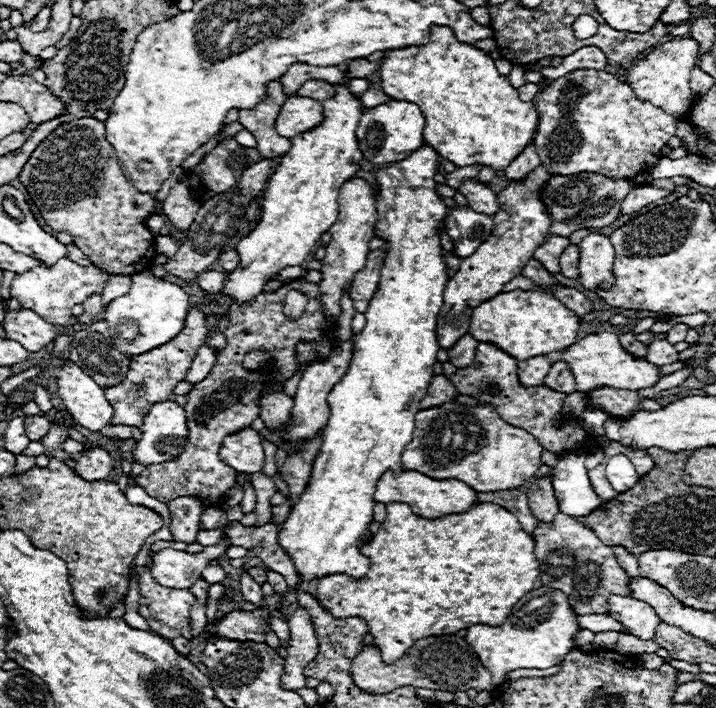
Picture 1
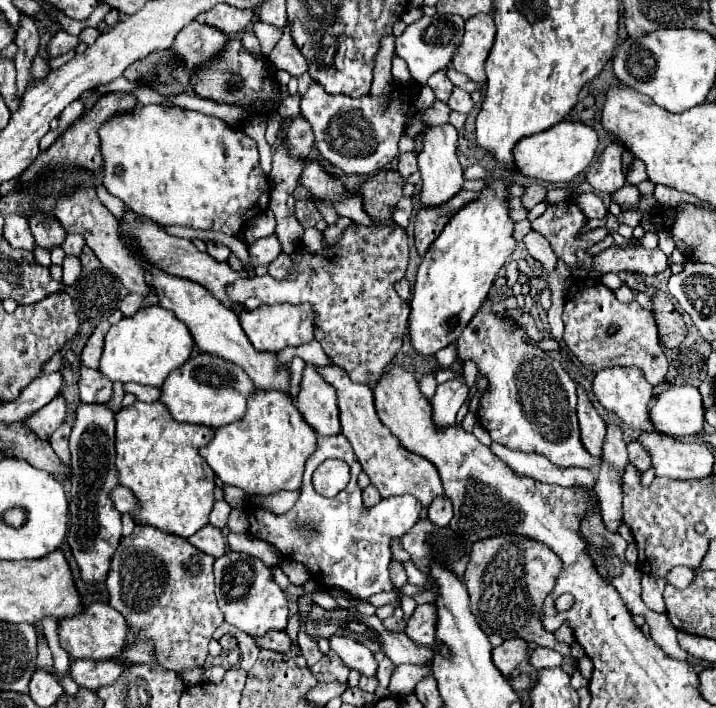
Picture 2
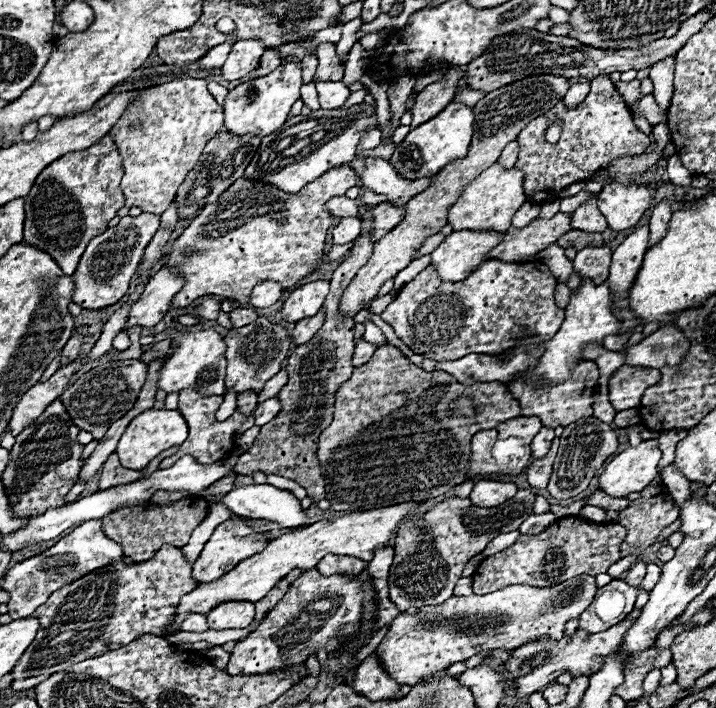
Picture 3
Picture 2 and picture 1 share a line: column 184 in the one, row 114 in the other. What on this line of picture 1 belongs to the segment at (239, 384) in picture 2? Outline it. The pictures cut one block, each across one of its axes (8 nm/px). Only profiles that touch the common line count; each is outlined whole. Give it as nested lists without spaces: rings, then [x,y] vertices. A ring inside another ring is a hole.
[[[390,100],[374,108],[366,108],[356,128],[356,138],[360,150],[364,152],[364,158],[372,164],[388,164],[388,162],[404,160],[424,144],[422,138],[424,122],[426,120],[422,116],[422,110],[416,104],[406,100]]]

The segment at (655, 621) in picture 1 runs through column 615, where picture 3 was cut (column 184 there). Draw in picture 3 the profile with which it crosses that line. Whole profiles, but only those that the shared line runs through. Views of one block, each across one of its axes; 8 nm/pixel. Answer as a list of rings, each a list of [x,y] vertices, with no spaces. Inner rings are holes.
[[[406,502],[406,504],[394,504],[390,508],[376,508],[376,510],[366,510],[366,512],[352,512],[348,516],[340,516],[330,520],[320,520],[314,522],[310,526],[304,526],[300,530],[294,530],[290,534],[282,534],[276,540],[272,540],[266,550],[262,550],[260,554],[254,554],[246,560],[242,560],[242,564],[238,564],[234,570],[230,570],[226,576],[222,576],[216,582],[208,582],[208,584],[198,584],[198,588],[194,588],[192,592],[184,594],[176,612],[176,620],[170,628],[166,628],[164,634],[178,630],[178,622],[182,622],[182,616],[188,616],[190,612],[210,612],[210,608],[214,608],[216,604],[222,604],[226,600],[248,600],[248,602],[258,602],[262,600],[290,570],[294,568],[314,568],[318,564],[318,560],[322,560],[322,556],[326,554],[346,554],[346,556],[354,556],[358,560],[370,562],[374,556],[376,548],[382,548],[390,542],[390,536],[394,532],[394,528],[400,526],[400,522],[406,516],[414,516],[426,512],[426,502],[416,504],[416,502]]]

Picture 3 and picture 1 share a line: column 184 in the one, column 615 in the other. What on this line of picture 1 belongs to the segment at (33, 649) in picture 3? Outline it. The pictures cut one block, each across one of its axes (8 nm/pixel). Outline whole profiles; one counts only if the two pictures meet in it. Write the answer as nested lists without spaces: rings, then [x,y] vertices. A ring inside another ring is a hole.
[[[558,512],[552,522],[538,522],[534,534],[538,540],[536,558],[540,562],[542,584],[566,592],[576,614],[608,614],[606,600],[610,594],[630,594],[626,588],[628,574],[618,566],[612,548],[602,544],[602,540],[576,518]],[[564,558],[572,558],[574,562],[564,566]]]

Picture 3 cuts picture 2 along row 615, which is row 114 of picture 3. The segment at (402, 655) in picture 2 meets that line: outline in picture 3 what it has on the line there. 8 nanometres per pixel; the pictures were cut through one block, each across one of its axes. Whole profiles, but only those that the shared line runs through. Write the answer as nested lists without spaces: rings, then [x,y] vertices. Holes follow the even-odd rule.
[[[352,106],[348,110],[320,108],[308,116],[294,116],[286,120],[278,132],[272,132],[262,140],[250,166],[244,172],[244,178],[256,178],[274,188],[282,188],[288,194],[296,194],[302,186],[322,176],[322,172],[328,168],[350,162],[356,154],[360,136],[368,126],[376,126],[376,116],[364,116],[360,106]]]

